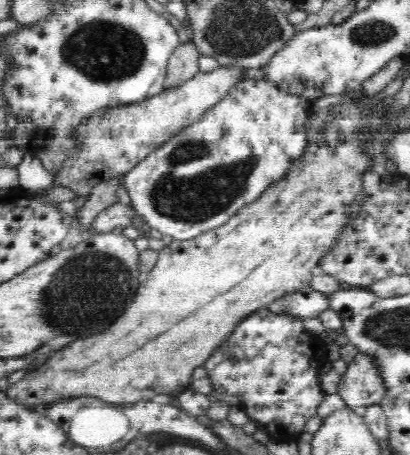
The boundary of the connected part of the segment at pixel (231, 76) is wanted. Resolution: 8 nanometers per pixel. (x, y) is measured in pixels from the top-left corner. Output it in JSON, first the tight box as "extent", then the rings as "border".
{"extent":[53,66,250,201],"border":[[[222,66],[212,70],[212,72],[198,73],[191,78],[180,89],[160,92],[148,100],[125,106],[125,108],[108,109],[106,112],[100,112],[94,116],[88,125],[80,130],[81,138],[84,139],[84,145],[81,146],[81,152],[77,154],[77,160],[64,164],[64,169],[57,174],[53,182],[58,186],[71,188],[79,195],[80,201],[88,196],[90,188],[102,180],[108,180],[120,172],[127,173],[132,170],[146,155],[155,148],[162,146],[164,142],[174,134],[178,134],[183,126],[188,126],[196,122],[211,108],[214,108],[220,101],[224,101],[230,93],[237,90],[237,86],[248,80],[246,70],[250,68],[242,66]]]}

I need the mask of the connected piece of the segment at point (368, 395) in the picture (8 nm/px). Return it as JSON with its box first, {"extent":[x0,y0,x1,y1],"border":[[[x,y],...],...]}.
{"extent":[336,353,386,410],"border":[[[358,353],[347,363],[342,378],[338,378],[336,392],[348,407],[359,410],[381,403],[386,389],[374,368],[374,361]]]}

